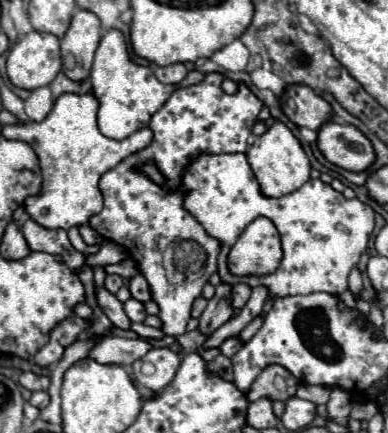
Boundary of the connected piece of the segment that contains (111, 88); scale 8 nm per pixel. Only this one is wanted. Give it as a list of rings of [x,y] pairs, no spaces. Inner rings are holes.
[[[108,30],[102,36],[100,46],[94,54],[90,82],[94,96],[100,102],[98,128],[106,138],[112,140],[124,140],[132,132],[138,132],[140,128],[148,128],[150,118],[164,106],[168,96],[176,90],[176,86],[160,84],[150,68],[138,66],[130,60],[124,36],[118,30]]]

